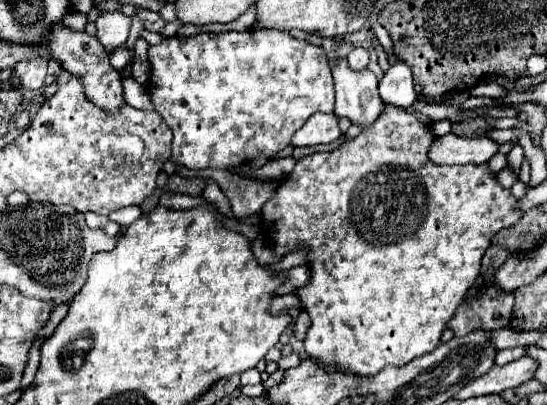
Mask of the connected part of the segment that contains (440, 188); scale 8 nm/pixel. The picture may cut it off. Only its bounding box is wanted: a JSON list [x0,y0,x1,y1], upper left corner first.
[262,104,522,376]

